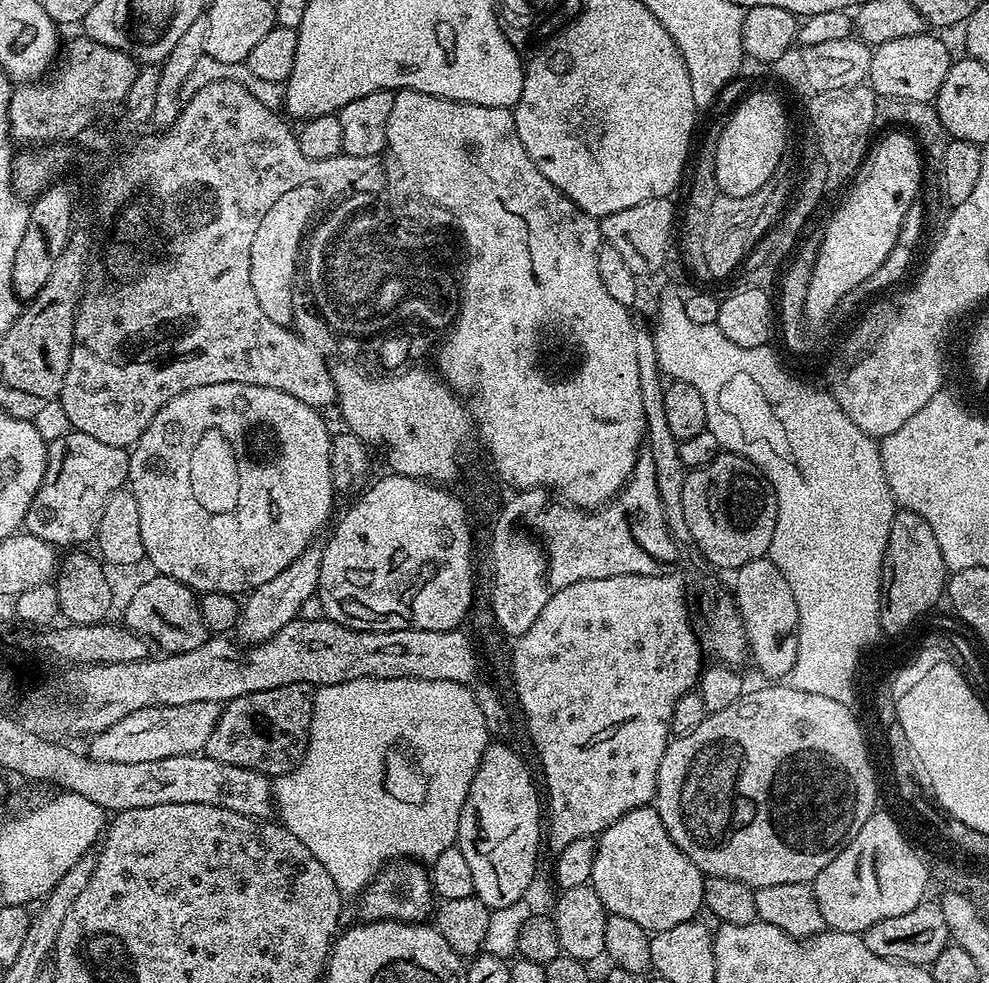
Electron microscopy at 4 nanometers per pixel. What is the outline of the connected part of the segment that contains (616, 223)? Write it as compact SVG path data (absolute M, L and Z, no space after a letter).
M666 196L650 198L646 202L638 202L638 206L614 210L614 214L599 217L601 241L614 246L614 250L618 250L626 266L630 266L630 270L638 278L654 275L668 260L668 243L671 240L673 243L674 229L678 224L678 208L672 202Z

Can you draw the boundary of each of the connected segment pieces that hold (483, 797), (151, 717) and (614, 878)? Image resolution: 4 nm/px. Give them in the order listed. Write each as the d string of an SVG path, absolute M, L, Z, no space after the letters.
M504 742L489 743L488 749L482 754L482 762L470 782L470 790L462 806L456 835L458 847L474 873L475 896L490 910L510 906L528 896L528 887L536 876L536 855L539 854L540 848L542 852L541 793L540 796L536 793L536 784L532 781L532 772L528 769L527 762L510 745L500 743Z
M217 701L186 702L185 705L176 706L150 706L146 710L136 710L134 714L126 714L122 722L110 726L106 731L99 733L92 744L91 751L100 760L110 760L120 763L151 762L162 758L170 758L171 755L190 755L203 753L206 742L216 730L216 724L220 721L222 708Z
M655 807L635 808L596 840L591 886L611 915L631 918L649 934L697 919L704 907L704 873L674 846Z

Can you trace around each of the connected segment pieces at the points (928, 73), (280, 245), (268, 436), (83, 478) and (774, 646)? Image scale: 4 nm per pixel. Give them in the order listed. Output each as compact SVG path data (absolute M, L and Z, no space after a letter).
M931 34L894 38L894 42L882 42L872 48L866 80L877 96L910 98L910 102L932 102L938 90L942 90L942 82L946 82L953 59L953 53L948 53L947 46Z
M303 184L288 190L270 206L258 226L251 247L251 285L266 316L278 325L289 327L294 318L294 284L298 258L302 256L309 222L316 210L320 190L313 184Z
M222 382L214 386L194 386L194 390L186 390L178 394L150 422L150 426L142 434L138 445L140 456L144 459L144 484L148 487L146 496L146 512L150 517L150 560L157 564L159 571L165 576L173 576L189 584L199 593L225 592L231 596L249 594L264 582L270 581L277 574L282 574L286 566L290 566L302 553L313 547L316 535L324 528L324 523L332 516L332 503L338 499L336 486L332 481L332 438L328 432L328 424L317 409L306 402L298 402L294 394L286 394L282 390L274 390L266 386L239 384L238 382Z
M73 430L64 444L60 469L57 472L55 469L43 497L44 525L38 528L39 535L57 546L84 546L87 540L94 539L99 532L101 535L110 509L121 495L120 487L128 476L128 455L125 449L99 440L94 434Z
M771 558L746 562L746 566L735 569L736 608L746 630L750 660L768 678L788 678L794 670L798 656L798 602L790 591L790 582L782 578L782 570L774 566Z

